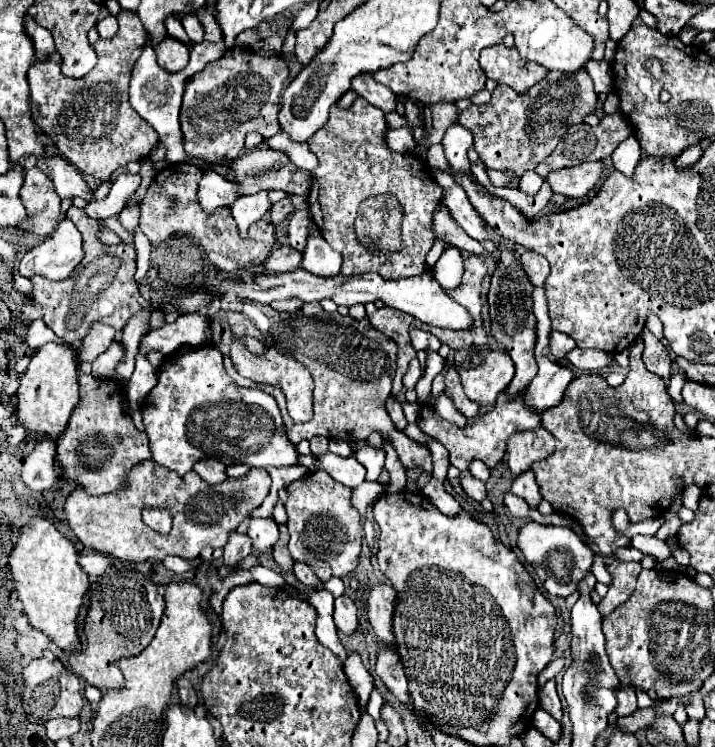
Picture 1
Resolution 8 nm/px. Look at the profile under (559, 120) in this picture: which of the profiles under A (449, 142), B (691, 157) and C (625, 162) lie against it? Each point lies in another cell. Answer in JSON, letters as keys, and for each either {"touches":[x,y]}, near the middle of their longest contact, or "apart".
{"A":{"touches":[469,131]},"B":"apart","C":"apart"}

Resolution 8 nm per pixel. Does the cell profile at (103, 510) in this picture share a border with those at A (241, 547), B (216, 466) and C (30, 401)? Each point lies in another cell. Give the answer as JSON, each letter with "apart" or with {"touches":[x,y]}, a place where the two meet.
{"A":{"touches":[228,538]},"B":{"touches":[207,482]},"C":"apart"}

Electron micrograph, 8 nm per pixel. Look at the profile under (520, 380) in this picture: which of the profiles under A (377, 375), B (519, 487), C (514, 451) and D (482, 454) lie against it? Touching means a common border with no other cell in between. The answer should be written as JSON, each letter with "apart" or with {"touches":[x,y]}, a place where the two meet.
{"A":"apart","B":"apart","C":"apart","D":{"touches":[512,394]}}

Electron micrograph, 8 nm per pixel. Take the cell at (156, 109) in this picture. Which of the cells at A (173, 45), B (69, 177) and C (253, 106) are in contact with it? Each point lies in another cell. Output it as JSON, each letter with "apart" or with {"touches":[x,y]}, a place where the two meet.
{"A":{"touches":[166,69]},"B":"apart","C":{"touches":[182,100]}}

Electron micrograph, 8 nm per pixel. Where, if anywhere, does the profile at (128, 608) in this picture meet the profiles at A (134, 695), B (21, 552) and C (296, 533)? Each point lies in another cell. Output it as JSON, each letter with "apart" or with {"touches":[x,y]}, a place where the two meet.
{"A":{"touches":[139,652]},"B":{"touches":[87,590]},"C":"apart"}

